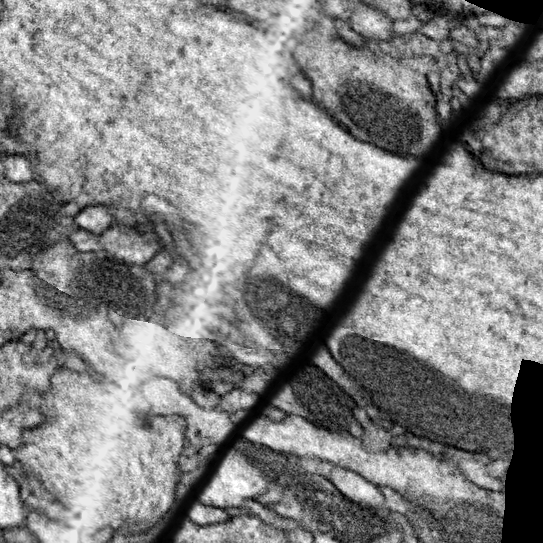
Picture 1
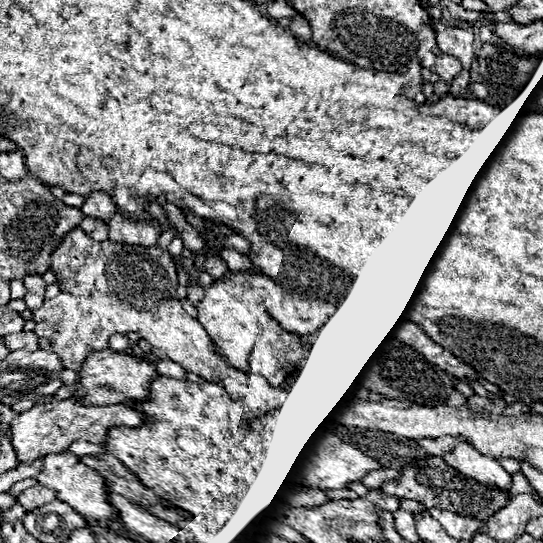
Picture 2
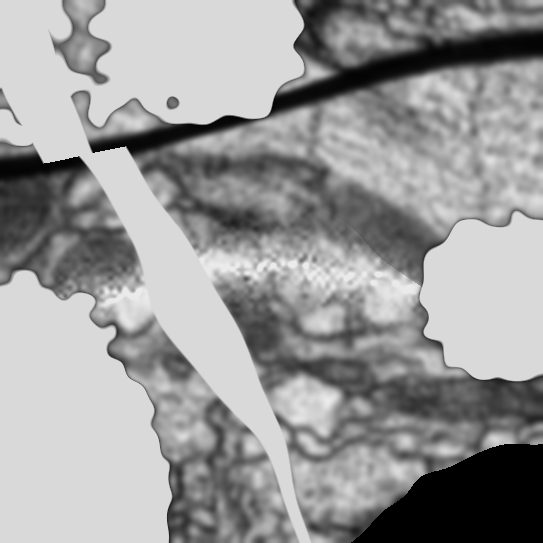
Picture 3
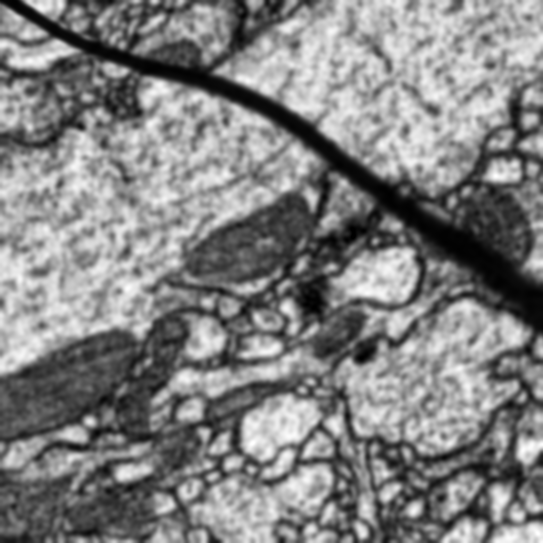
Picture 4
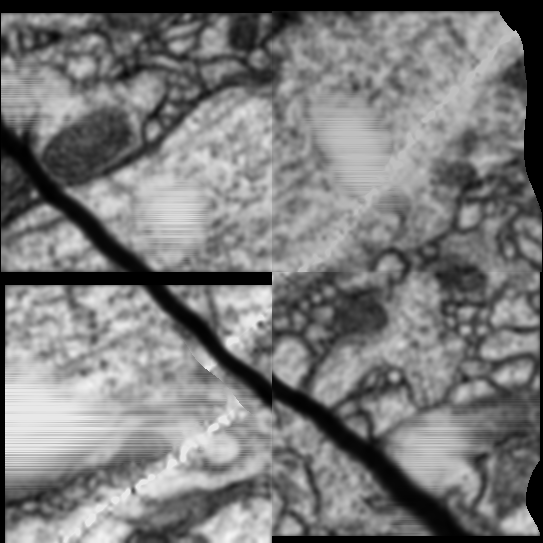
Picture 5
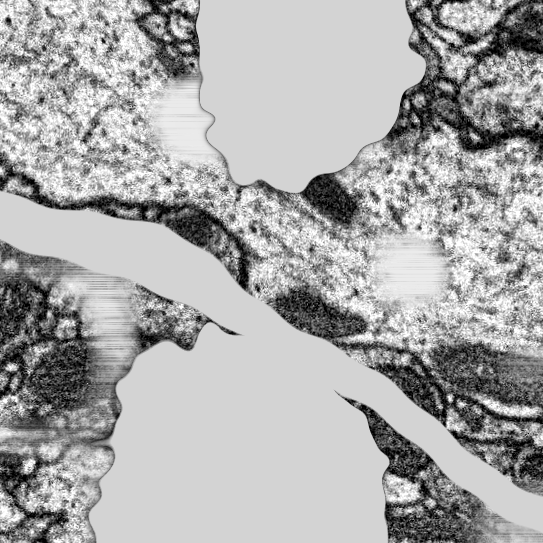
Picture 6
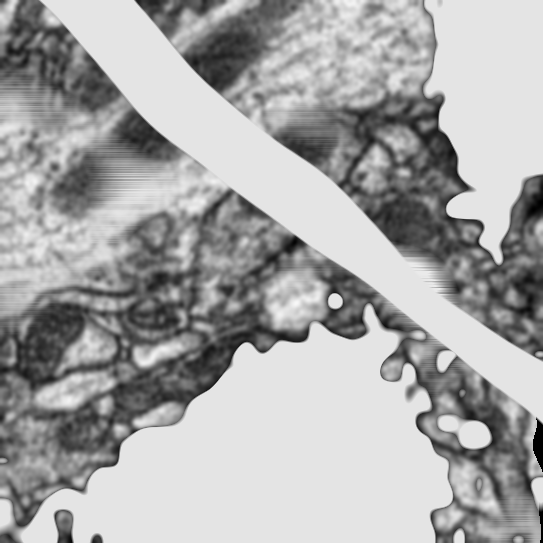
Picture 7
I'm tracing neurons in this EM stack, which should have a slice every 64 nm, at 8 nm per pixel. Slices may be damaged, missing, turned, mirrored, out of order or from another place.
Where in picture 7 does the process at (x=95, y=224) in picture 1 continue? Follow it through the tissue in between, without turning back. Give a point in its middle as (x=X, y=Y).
(x=403, y=140)

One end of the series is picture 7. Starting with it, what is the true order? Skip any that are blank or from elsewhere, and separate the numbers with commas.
7, 6, 3, 4, 1, 2, 5

